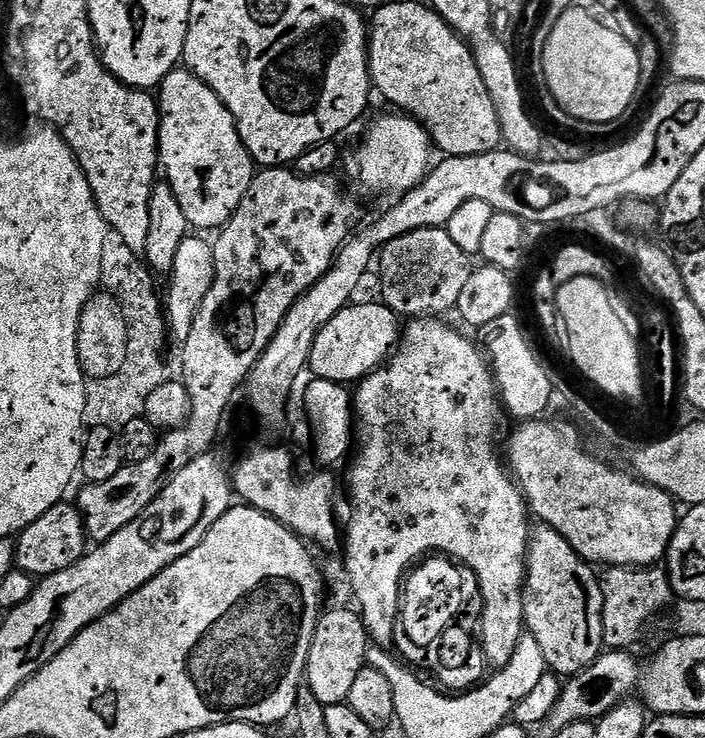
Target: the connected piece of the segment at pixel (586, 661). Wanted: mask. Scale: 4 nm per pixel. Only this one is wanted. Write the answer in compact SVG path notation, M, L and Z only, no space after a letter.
M547 526L537 527L528 542L524 627L527 635L538 642L545 665L564 678L583 672L606 648L602 634L602 590L597 573L558 530Z

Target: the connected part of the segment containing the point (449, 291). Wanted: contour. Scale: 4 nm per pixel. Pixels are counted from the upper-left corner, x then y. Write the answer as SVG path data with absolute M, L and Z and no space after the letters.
M447 227L423 228L402 234L402 238L394 238L380 249L378 268L379 264L379 299L401 318L440 318L445 315L443 312L451 313L458 298L462 298L462 290L466 282L470 282L474 271L473 261L454 243L454 238L450 238Z

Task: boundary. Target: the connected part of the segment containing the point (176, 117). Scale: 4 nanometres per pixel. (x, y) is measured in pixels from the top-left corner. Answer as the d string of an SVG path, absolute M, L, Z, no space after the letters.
M177 66L158 85L159 163L189 225L220 230L242 202L252 182L254 161L244 149L230 110L187 67Z

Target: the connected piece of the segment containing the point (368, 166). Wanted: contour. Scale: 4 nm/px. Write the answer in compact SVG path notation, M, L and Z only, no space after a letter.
M404 114L392 115L396 116L384 116L369 126L360 149L352 156L352 176L364 192L406 193L424 181L433 163L434 145L423 124Z

